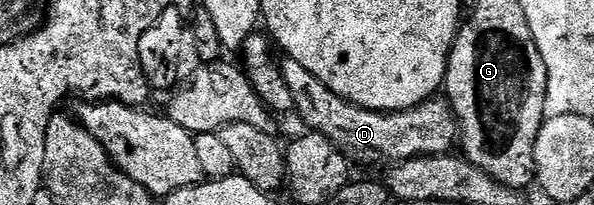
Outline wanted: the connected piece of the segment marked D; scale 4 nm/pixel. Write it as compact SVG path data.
M295 62L289 63L284 79L294 94L293 113L298 113L299 120L310 129L307 131L334 143L334 149L349 161L351 158L366 166L374 166L377 162L393 164L413 158L430 158L433 154L450 154L453 146L455 149L459 137L458 123L454 120L450 103L445 100L421 102L419 106L393 112L364 110L333 94L312 76L312 72L300 68Z

